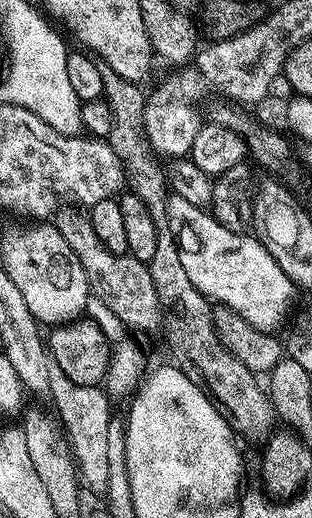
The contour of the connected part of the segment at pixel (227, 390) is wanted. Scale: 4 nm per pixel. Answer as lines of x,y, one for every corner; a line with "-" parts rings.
96,60
96,65
97,72
101,75
101,83
103,84
102,100
107,102
111,112
111,136
109,138
111,146
115,154
122,159
125,181
129,186
130,192
135,193
137,199
141,199
141,203
145,203
145,207
149,207
149,215
153,215
153,225
157,227
157,248
149,266
162,313
162,332
167,332
167,341
171,344
172,351
180,353
185,360
191,361
192,367
203,376
204,382
202,381
202,384
205,386
206,392
211,400
215,402
216,406
225,414
232,430
239,435
242,435
242,433
247,435
253,433
255,436
261,436
260,438
262,438
276,428
277,418
275,409
271,405
268,390
264,386
262,389
255,382
258,381
256,374
251,373
249,367
245,367
245,363
241,363
241,359
234,357
219,342
219,336
215,330
212,302
204,297
201,291
197,291
197,287
193,287
193,282
189,280
189,274
185,272
185,267
181,263
181,255
177,251
177,243
175,242
173,231
169,231
169,219
167,218
169,177
164,169
162,171
155,163
155,161
157,162
156,156
147,142
147,133
143,130
145,93
139,90
142,88
136,82
121,79
121,75
117,75
117,71
113,71
113,67
109,67
109,63

